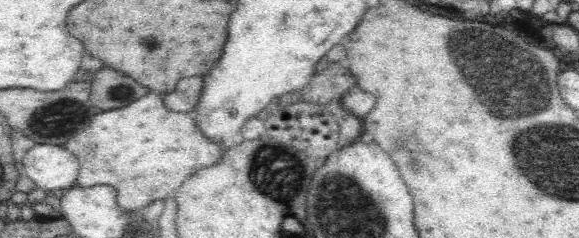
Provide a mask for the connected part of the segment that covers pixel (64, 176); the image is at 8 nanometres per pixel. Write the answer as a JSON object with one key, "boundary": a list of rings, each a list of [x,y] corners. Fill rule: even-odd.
{"boundary":[[[35,143],[26,152],[19,166],[23,175],[30,177],[38,188],[43,189],[48,194],[55,189],[68,190],[77,183],[79,172],[78,158],[64,146]]]}

